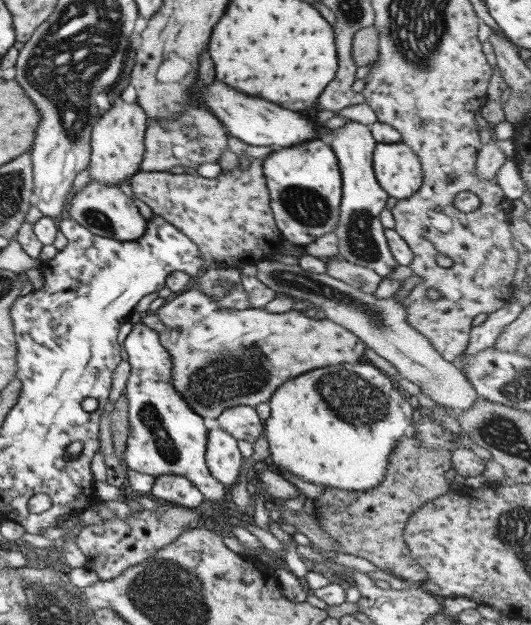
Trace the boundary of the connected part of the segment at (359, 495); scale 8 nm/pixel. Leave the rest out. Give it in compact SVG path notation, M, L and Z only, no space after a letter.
M409 431L393 447L389 457L387 474L385 474L385 478L383 478L383 482L380 485L365 492L324 488L318 498L321 512L316 514L320 527L338 542L338 552L365 558L371 564L375 564L377 568L393 573L396 577L406 581L414 581L415 584L424 582L428 578L428 574L418 562L413 560L404 541L404 528L414 510L417 510L426 502L440 497L442 494L451 492L445 479L445 473L453 468L451 455L452 451L447 449L432 449L425 445L420 445L420 440L417 437L413 437L413 434Z

